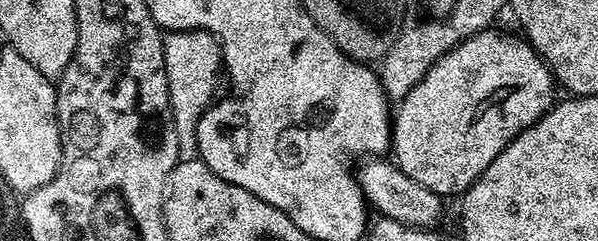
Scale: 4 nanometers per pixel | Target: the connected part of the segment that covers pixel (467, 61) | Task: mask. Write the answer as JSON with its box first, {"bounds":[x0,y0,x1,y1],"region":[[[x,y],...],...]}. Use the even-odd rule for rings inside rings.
{"bounds":[390,29,557,195],"region":[[[496,29],[479,30],[441,56],[430,72],[399,101],[400,111],[397,114],[395,111],[390,143],[391,153],[396,153],[394,161],[410,180],[418,180],[422,188],[430,188],[435,194],[463,195],[522,131],[552,109],[557,97],[557,83],[536,49],[523,37],[515,38]]]}

